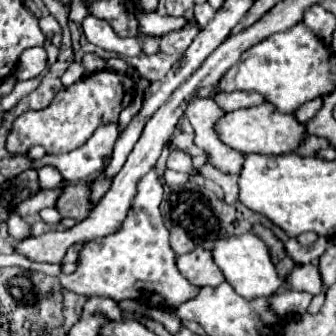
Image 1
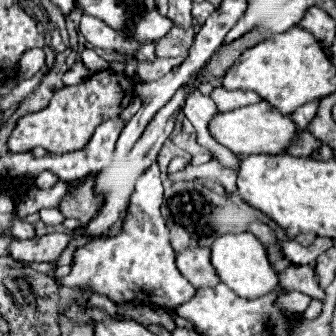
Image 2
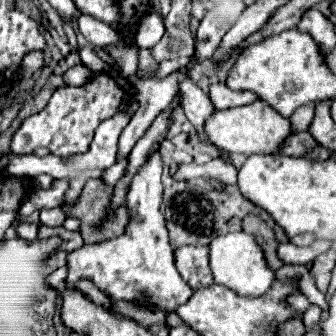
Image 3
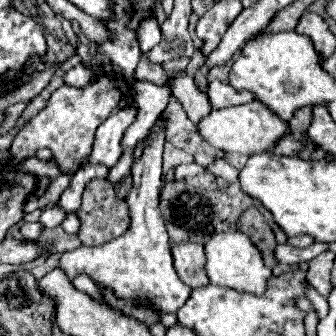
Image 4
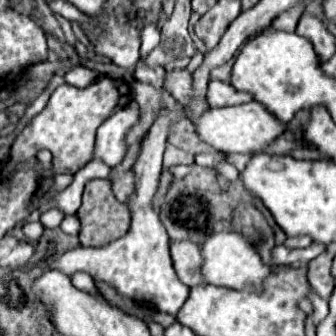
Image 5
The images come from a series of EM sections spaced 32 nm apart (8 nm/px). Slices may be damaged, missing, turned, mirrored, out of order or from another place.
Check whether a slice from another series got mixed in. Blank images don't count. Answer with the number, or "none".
none

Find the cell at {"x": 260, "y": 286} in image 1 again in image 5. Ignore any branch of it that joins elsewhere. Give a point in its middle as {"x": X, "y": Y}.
{"x": 226, "y": 260}

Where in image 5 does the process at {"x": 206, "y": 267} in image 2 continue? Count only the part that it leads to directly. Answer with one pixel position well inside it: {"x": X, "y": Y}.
{"x": 185, "y": 254}

